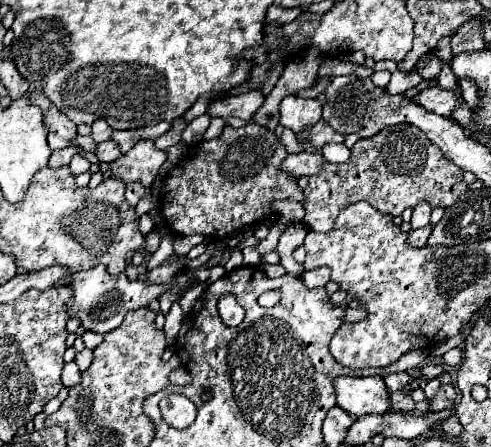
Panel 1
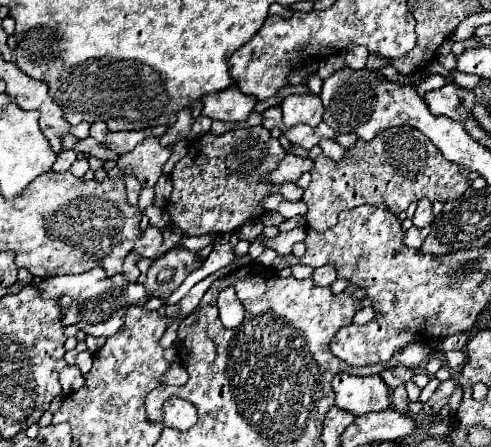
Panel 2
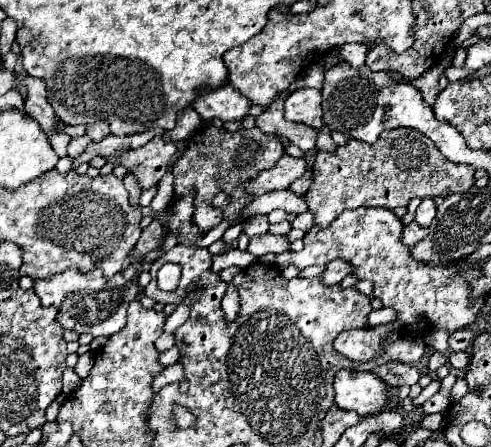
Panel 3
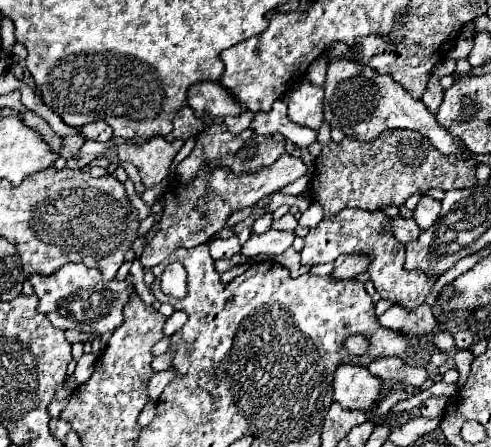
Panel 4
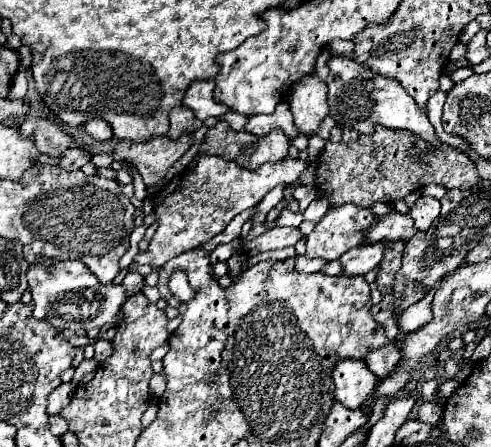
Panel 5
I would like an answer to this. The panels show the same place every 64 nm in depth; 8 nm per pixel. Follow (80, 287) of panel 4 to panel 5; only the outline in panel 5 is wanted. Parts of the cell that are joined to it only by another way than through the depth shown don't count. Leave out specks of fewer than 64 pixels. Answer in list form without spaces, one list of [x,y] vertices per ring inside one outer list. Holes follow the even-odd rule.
[[[40,256],[36,264],[28,268],[28,284],[34,300],[32,316],[36,320],[48,320],[52,326],[64,330],[92,330],[92,328],[106,328],[116,326],[118,312],[126,300],[126,290],[122,284],[111,283],[111,292],[108,286],[98,284],[96,276],[92,276],[90,268],[84,266],[80,260],[50,260]]]

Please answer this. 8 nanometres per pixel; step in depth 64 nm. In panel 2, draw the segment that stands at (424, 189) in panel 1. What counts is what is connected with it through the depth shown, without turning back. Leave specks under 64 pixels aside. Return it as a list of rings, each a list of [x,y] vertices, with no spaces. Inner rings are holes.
[[[396,126],[380,132],[372,142],[356,140],[342,160],[334,162],[320,154],[312,166],[312,182],[302,200],[308,206],[308,226],[324,232],[336,224],[342,210],[350,210],[362,204],[386,206],[398,214],[414,200],[428,198],[430,202],[448,202],[460,198],[468,188],[470,170],[444,160],[440,150],[416,128]]]

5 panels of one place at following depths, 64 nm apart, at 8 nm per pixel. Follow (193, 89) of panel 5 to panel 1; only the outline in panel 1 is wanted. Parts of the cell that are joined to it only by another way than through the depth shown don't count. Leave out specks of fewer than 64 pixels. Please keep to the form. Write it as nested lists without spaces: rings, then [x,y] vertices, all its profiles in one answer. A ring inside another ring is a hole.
[[[246,92],[240,96],[220,96],[208,104],[208,114],[210,116],[220,116],[220,118],[242,118],[246,122],[252,120],[256,110],[264,104],[262,92]]]

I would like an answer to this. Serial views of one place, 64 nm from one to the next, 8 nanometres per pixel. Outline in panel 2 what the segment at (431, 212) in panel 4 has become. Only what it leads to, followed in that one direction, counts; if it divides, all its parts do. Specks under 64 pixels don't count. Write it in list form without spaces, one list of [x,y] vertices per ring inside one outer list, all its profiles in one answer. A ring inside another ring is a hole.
[[[424,198],[424,200],[418,202],[418,208],[416,208],[416,214],[414,214],[412,222],[414,222],[414,226],[424,228],[424,226],[430,226],[432,220],[434,220],[434,216],[432,216],[432,202]]]

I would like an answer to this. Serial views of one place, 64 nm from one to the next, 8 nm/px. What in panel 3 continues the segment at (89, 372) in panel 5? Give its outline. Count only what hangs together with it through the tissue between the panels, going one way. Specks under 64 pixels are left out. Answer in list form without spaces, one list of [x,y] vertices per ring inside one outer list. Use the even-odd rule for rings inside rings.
[[[88,352],[88,354],[80,354],[80,356],[78,356],[78,364],[76,364],[74,372],[84,380],[84,378],[88,376],[90,368],[92,368],[92,354],[90,354],[90,352]]]

